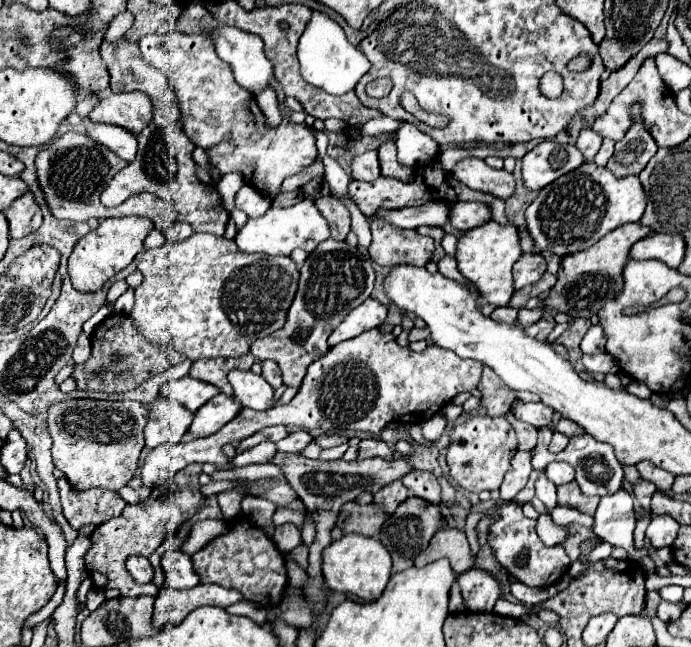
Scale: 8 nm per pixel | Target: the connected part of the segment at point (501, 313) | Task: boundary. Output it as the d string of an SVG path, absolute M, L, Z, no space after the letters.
M496 308L496 310L492 312L492 316L494 316L494 320L498 320L498 322L514 324L514 322L518 320L518 310L514 310L514 308Z

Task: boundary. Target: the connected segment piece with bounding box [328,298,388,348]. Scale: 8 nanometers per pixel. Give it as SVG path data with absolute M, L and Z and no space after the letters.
M368 298L366 302L362 302L358 308L354 308L346 318L344 322L340 322L340 326L330 334L328 338L328 346L336 346L344 340L350 340L350 338L356 338L358 334L366 332L366 330L372 330L372 328L378 328L380 324L384 324L386 320L386 314L388 314L388 308L384 304L380 304L378 300L372 300Z

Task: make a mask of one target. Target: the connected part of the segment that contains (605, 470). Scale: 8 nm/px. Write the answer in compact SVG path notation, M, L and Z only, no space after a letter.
M549 429L538 431L538 442L531 461L534 470L544 470L553 461L564 461L574 466L574 470L576 470L576 482L578 482L580 490L586 496L608 496L608 494L620 490L624 472L622 472L622 466L616 462L616 456L614 456L614 450L612 450L610 444L602 444L602 442L594 440L592 436L580 434L580 436L570 438L570 444L562 452L551 453L547 450L547 435L549 435Z

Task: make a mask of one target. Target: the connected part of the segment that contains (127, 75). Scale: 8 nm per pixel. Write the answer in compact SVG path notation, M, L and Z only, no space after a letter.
M120 38L118 42L104 40L100 46L100 56L106 62L106 68L110 72L110 90L112 92L144 92L146 96L150 96L152 106L156 108L160 104L164 110L164 116L168 116L168 120L172 120L182 130L182 120L180 120L182 114L180 114L180 104L176 100L174 86L158 68L152 68L146 60L142 60L136 42L130 42L126 38Z

